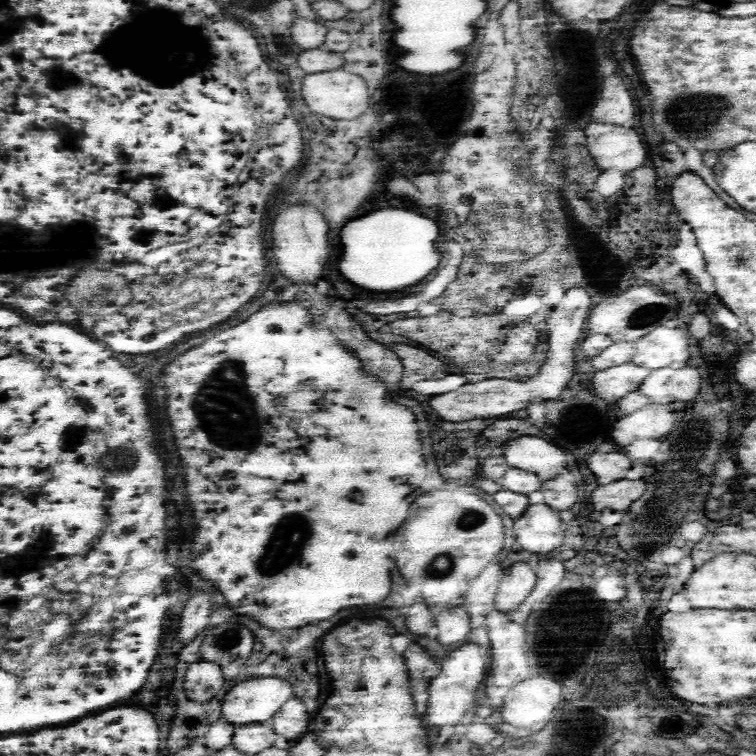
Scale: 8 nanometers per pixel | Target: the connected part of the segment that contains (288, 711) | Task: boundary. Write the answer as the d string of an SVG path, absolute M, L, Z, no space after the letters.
M290 698L276 714L274 714L274 730L286 740L298 740L306 734L310 724L310 714L306 712L300 698Z

